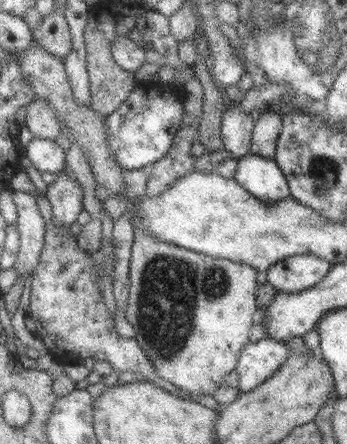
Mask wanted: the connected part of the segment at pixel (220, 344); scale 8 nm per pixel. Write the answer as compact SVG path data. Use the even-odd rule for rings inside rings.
M143 198L130 203L129 215L135 226L135 244L131 259L131 286L125 316L135 331L135 340L154 363L156 373L163 383L185 398L209 394L226 384L226 377L238 368L242 350L251 342L253 324L259 317L258 270L226 258L215 258L162 241L145 232L136 215Z

